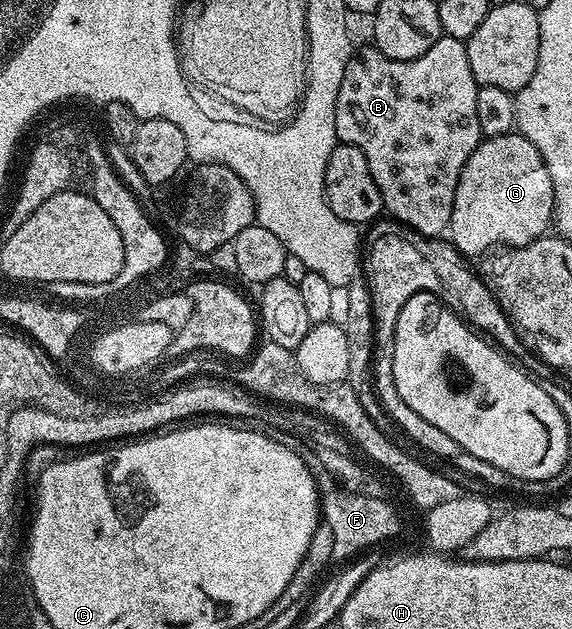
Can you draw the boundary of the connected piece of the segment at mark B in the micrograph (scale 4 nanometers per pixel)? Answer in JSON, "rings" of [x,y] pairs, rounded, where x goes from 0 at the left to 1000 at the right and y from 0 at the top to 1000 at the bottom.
{"rings":[[[774,54],[747,86],[733,86],[724,95],[685,95],[656,73],[643,73],[633,83],[629,78],[607,99],[607,111],[600,111],[600,130],[586,162],[591,224],[635,238],[642,264],[649,264],[649,283],[663,296],[671,335],[682,337],[678,342],[689,351],[708,355],[710,364],[752,378],[769,377],[783,364],[802,277],[844,221],[830,181],[837,135],[830,118],[823,118],[813,72],[815,65]]]}

